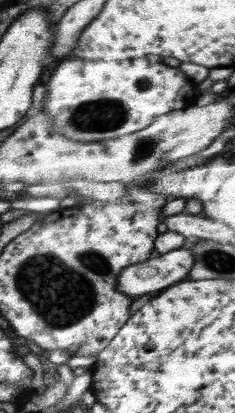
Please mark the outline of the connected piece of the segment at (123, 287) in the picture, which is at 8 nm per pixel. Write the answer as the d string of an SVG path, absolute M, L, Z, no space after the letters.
M179 247L124 268L119 272L117 289L132 299L146 294L154 295L163 288L188 279L192 265L192 250Z

